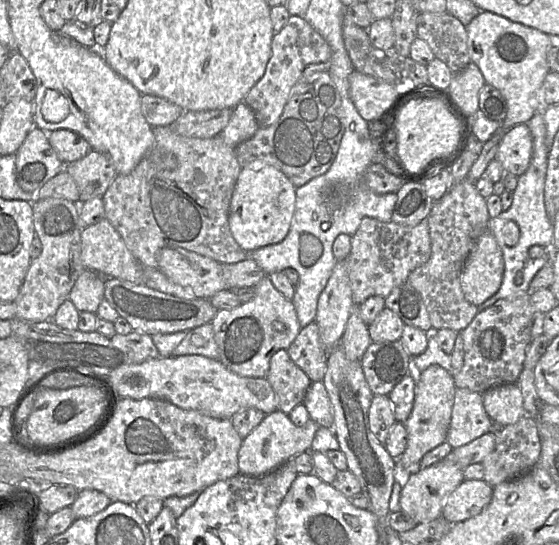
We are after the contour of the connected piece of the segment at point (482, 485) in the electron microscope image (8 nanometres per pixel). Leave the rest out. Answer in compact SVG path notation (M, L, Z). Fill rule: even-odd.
M484 479L464 481L445 499L442 514L448 522L468 520L479 515L491 502L493 487Z

